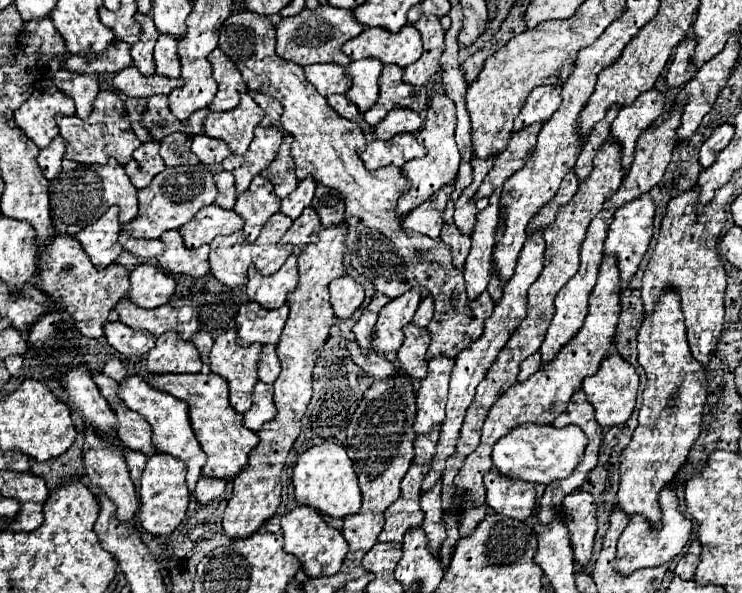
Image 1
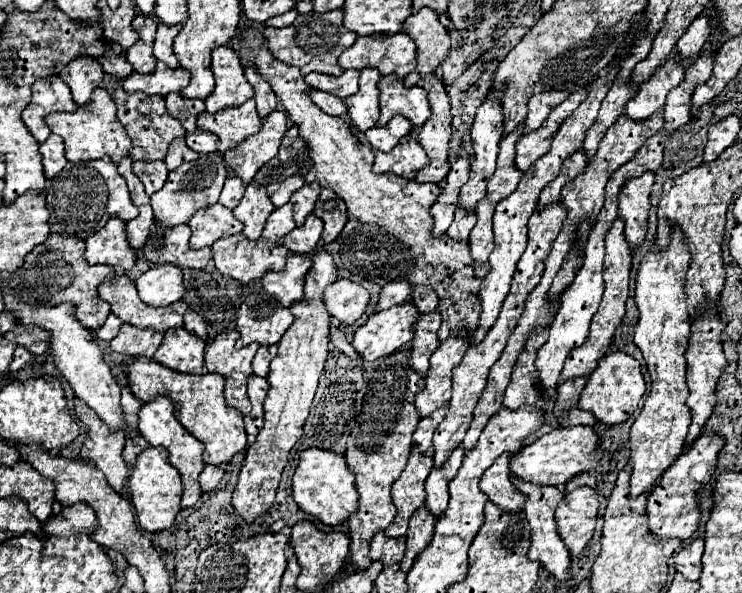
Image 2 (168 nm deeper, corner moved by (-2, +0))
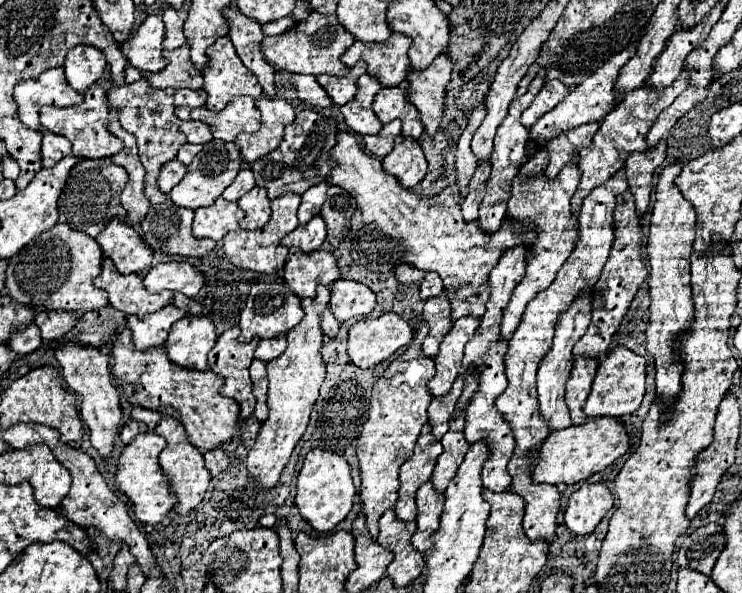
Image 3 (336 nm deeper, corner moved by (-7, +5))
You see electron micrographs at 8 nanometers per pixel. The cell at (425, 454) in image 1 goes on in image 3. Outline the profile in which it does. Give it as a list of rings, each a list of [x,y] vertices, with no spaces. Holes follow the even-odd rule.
[[[457,377],[447,395],[433,397],[433,401],[429,405],[429,423],[433,425],[433,435],[437,439],[441,439],[447,433],[447,427],[449,427],[447,421],[449,421],[451,413],[455,411],[455,403],[461,393],[463,393],[463,377]]]

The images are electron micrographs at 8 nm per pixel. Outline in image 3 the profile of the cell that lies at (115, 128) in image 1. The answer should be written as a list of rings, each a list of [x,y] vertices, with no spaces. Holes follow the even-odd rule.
[[[93,83],[85,91],[85,101],[79,105],[65,107],[65,109],[51,105],[51,107],[43,107],[39,111],[39,123],[41,123],[43,131],[67,137],[73,145],[73,155],[83,155],[89,159],[113,157],[115,153],[119,153],[123,149],[121,139],[107,131],[107,117],[109,117],[109,109],[105,105],[105,89],[97,83]]]

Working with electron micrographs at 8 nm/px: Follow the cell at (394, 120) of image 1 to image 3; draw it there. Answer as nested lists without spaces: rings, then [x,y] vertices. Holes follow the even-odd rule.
[[[395,119],[389,125],[385,125],[377,135],[367,135],[363,137],[363,145],[365,149],[375,155],[375,157],[385,157],[391,153],[393,149],[393,141],[395,137],[401,133],[401,121]]]

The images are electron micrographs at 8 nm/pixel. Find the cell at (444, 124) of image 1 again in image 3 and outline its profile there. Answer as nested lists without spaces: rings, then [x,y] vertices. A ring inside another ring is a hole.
[[[441,53],[423,71],[409,69],[407,99],[417,107],[419,119],[425,123],[425,131],[429,135],[437,133],[443,117],[443,99],[445,99],[445,87],[449,85],[451,69],[453,61],[447,53]]]

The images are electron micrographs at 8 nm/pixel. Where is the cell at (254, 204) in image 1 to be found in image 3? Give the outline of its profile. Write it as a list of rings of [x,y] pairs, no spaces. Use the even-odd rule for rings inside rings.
[[[253,187],[251,191],[247,191],[237,203],[245,211],[243,223],[239,223],[243,229],[259,229],[269,221],[269,213],[271,213],[269,199],[267,199],[267,191],[263,191],[261,187]]]

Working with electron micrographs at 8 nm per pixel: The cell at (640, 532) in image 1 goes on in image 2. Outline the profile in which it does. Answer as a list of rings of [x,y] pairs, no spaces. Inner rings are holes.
[[[706,432],[698,436],[690,448],[678,460],[662,474],[662,480],[658,486],[652,490],[648,496],[648,506],[646,506],[646,516],[650,524],[650,532],[662,540],[668,538],[678,538],[678,540],[688,540],[698,524],[700,524],[700,508],[696,500],[696,492],[702,490],[702,486],[710,480],[714,468],[716,468],[716,454],[722,448],[722,436],[714,432]]]

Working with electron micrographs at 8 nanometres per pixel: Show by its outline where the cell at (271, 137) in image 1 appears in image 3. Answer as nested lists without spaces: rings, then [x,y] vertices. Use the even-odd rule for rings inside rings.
[[[281,95],[275,97],[257,97],[255,107],[261,113],[261,127],[257,133],[243,133],[237,137],[237,145],[241,149],[241,157],[247,163],[275,151],[279,147],[283,129],[295,119],[295,111],[287,99]]]

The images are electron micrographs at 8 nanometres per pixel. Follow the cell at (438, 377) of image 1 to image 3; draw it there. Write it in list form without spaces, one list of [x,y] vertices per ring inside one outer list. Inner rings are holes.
[[[461,317],[453,323],[453,329],[441,341],[439,353],[435,355],[437,375],[429,383],[431,395],[435,395],[435,397],[445,395],[451,389],[455,377],[461,375],[463,347],[467,343],[467,339],[471,339],[471,335],[477,331],[479,323],[481,323],[481,319],[475,319],[475,317]]]

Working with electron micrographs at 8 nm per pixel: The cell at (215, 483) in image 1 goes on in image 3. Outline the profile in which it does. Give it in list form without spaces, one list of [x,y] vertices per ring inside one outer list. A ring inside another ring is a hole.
[[[217,447],[217,449],[211,449],[211,451],[203,453],[203,459],[205,459],[205,467],[209,469],[211,475],[217,475],[217,473],[225,471],[227,465],[229,465],[229,459],[227,459],[227,453],[223,451],[223,447]]]

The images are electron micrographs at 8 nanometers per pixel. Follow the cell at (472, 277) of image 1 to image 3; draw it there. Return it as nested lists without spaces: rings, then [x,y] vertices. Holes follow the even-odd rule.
[[[541,69],[537,73],[537,77],[531,81],[531,85],[527,87],[527,93],[513,99],[513,103],[509,105],[509,113],[507,113],[505,121],[497,129],[495,147],[493,147],[493,153],[491,153],[491,165],[493,165],[493,169],[491,169],[491,177],[487,181],[485,199],[483,199],[481,207],[479,207],[479,225],[487,233],[495,233],[501,227],[503,217],[507,215],[507,201],[511,197],[511,181],[519,173],[519,163],[525,159],[525,143],[527,143],[527,135],[529,135],[529,131],[521,125],[521,113],[533,103],[535,95],[539,93],[539,89],[545,83],[545,77],[547,77],[547,73],[545,73],[545,69]]]

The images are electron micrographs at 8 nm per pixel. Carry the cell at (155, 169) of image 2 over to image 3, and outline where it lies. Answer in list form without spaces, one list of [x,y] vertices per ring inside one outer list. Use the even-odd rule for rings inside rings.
[[[173,159],[173,161],[169,161],[163,169],[161,169],[161,175],[159,175],[159,189],[163,191],[163,193],[169,193],[183,177],[185,177],[185,165],[183,163],[179,163],[177,159]]]

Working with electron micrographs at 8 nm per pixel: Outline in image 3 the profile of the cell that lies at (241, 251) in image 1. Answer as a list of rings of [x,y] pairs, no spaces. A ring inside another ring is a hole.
[[[289,193],[289,195],[281,195],[279,199],[271,201],[271,219],[265,227],[255,229],[255,231],[247,231],[247,229],[239,229],[239,231],[231,231],[223,237],[223,249],[229,257],[229,261],[235,267],[241,269],[251,269],[257,273],[277,273],[283,269],[287,257],[289,257],[289,249],[281,247],[281,239],[291,233],[299,221],[297,221],[297,209],[301,203],[301,195],[299,193]]]

